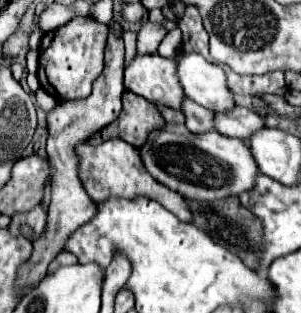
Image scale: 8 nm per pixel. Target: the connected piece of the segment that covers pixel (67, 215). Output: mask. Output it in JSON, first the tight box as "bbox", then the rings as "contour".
{"bbox":[17,30,125,284],"contour":[[[113,30],[109,32],[107,46],[105,46],[105,70],[93,84],[93,92],[87,100],[77,100],[77,102],[59,102],[55,110],[51,110],[47,116],[47,128],[49,128],[49,138],[47,138],[47,158],[51,166],[51,202],[49,202],[49,226],[45,234],[33,242],[33,256],[29,262],[21,266],[19,280],[17,284],[39,284],[43,276],[47,276],[47,266],[49,262],[61,252],[63,240],[77,228],[89,222],[95,214],[95,202],[87,196],[83,190],[79,178],[77,178],[77,158],[73,148],[81,142],[85,142],[91,134],[95,134],[99,128],[105,128],[117,116],[121,114],[121,94],[123,94],[123,68],[125,68],[125,50],[123,50],[123,38],[115,34]]]}

